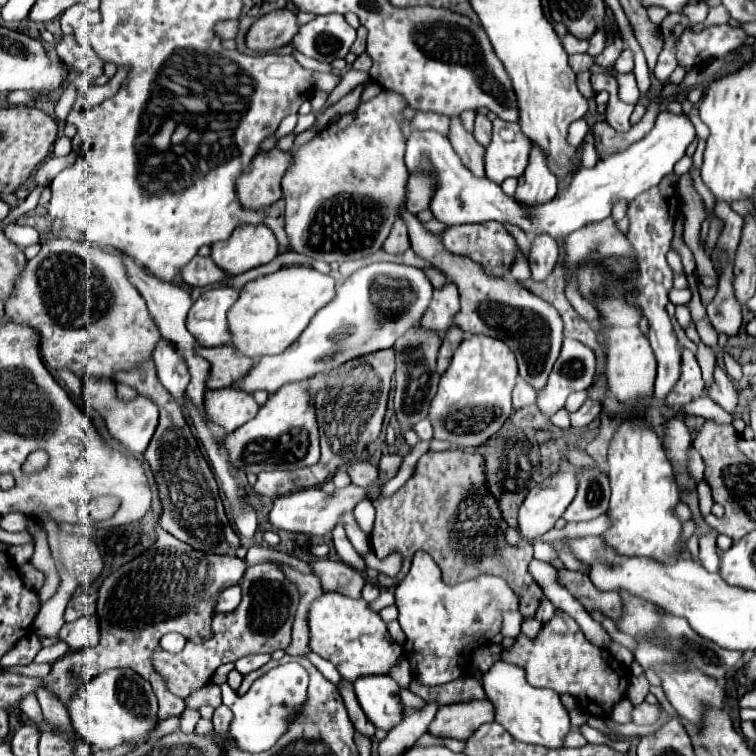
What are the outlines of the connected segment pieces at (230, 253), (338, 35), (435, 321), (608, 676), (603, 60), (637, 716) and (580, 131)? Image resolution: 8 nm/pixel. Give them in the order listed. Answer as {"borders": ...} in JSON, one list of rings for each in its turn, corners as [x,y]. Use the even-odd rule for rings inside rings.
{"borders":[[[[238,226],[228,240],[212,244],[210,258],[228,276],[268,264],[280,254],[280,246],[268,226]]],[[[340,14],[316,16],[312,22],[304,24],[294,36],[292,44],[298,52],[318,62],[334,62],[346,58],[350,46],[356,40],[356,30]]],[[[448,282],[444,288],[434,290],[434,298],[428,310],[424,312],[424,318],[420,320],[420,328],[442,338],[446,330],[452,326],[452,320],[458,310],[460,310],[458,288],[452,282]]],[[[556,608],[554,616],[542,624],[534,638],[526,634],[516,636],[514,644],[502,650],[500,660],[522,666],[526,670],[528,684],[536,688],[550,688],[558,694],[570,694],[578,700],[582,710],[600,718],[610,716],[612,706],[626,696],[630,684],[630,672],[626,672],[626,668],[618,664],[606,648],[588,642],[576,620],[560,608]]],[[[616,40],[616,42],[610,42],[610,44],[604,48],[604,52],[602,52],[600,56],[596,56],[594,60],[596,60],[596,64],[614,64],[620,52],[622,52],[622,42]]],[[[644,701],[632,710],[632,722],[634,724],[654,724],[660,716],[658,704],[649,704]]],[[[584,118],[572,122],[568,128],[568,144],[578,148],[578,146],[580,146],[580,142],[584,140],[584,136],[586,136],[589,132],[590,126]]]]}

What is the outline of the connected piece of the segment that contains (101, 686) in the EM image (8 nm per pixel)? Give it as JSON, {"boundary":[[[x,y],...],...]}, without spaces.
{"boundary":[[[130,668],[104,670],[90,678],[66,706],[74,730],[96,750],[108,750],[124,742],[144,742],[158,724],[158,702],[150,684]]]}

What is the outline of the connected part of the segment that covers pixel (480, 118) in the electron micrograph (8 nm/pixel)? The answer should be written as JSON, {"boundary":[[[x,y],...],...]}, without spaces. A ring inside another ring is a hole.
{"boundary":[[[476,114],[474,134],[476,134],[476,140],[478,140],[482,146],[488,146],[488,138],[490,138],[490,134],[492,134],[492,122],[488,120],[488,116]]]}

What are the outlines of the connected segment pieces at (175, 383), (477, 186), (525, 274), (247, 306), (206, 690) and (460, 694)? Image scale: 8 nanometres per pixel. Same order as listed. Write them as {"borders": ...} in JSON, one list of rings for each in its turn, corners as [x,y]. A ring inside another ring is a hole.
{"borders":[[[[162,340],[158,344],[158,350],[152,354],[158,378],[166,390],[172,392],[172,398],[184,406],[184,392],[190,382],[188,370],[184,370],[184,362],[180,362],[180,354],[168,346],[168,340]]],[[[660,112],[654,128],[640,142],[634,142],[630,150],[600,158],[592,168],[580,168],[572,182],[558,192],[558,196],[546,204],[522,206],[514,196],[506,196],[500,184],[486,176],[474,176],[462,162],[462,158],[452,148],[444,134],[434,130],[414,130],[406,142],[406,166],[410,174],[422,174],[422,162],[428,160],[430,172],[436,178],[434,196],[430,210],[436,220],[446,226],[452,224],[486,224],[490,220],[500,224],[512,224],[532,236],[548,234],[554,240],[564,240],[574,230],[580,230],[592,222],[600,222],[610,216],[612,208],[626,200],[632,202],[642,192],[658,186],[660,180],[672,172],[674,164],[686,154],[686,148],[696,138],[694,126],[686,116],[676,116],[672,112]]],[[[518,250],[518,258],[516,258],[516,266],[512,266],[510,270],[512,278],[518,282],[526,282],[530,278],[530,268],[528,268],[528,260],[524,260],[524,256]]],[[[284,266],[274,274],[260,276],[240,290],[236,306],[228,312],[232,344],[250,358],[282,354],[304,332],[314,314],[336,294],[336,280],[308,266]]],[[[208,684],[208,686],[196,690],[196,694],[190,694],[190,698],[186,700],[188,708],[200,708],[202,704],[210,704],[214,708],[218,708],[222,704],[220,686],[218,684]]],[[[462,676],[462,678],[456,678],[442,686],[434,686],[434,688],[424,686],[415,677],[412,677],[409,689],[416,696],[420,696],[424,702],[436,700],[440,704],[456,704],[456,702],[464,702],[464,700],[486,698],[480,680],[474,676]]]]}

